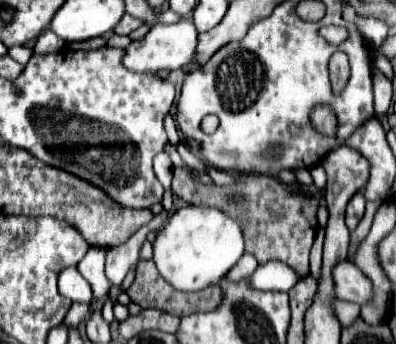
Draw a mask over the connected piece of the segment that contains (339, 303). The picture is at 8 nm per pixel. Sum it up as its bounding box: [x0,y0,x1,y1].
[332,298,361,326]

